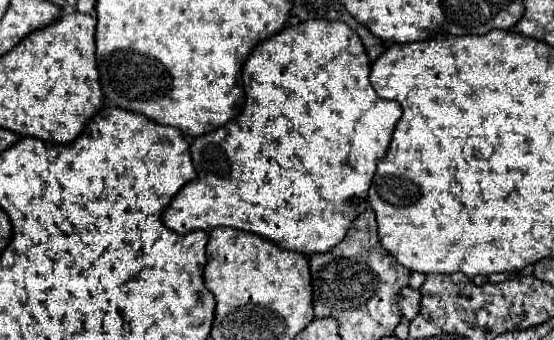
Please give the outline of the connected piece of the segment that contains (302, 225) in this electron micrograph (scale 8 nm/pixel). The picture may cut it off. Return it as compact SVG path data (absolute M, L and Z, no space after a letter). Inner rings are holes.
M306 20L306 22L300 22L296 26L288 24L278 34L274 34L270 38L264 38L260 44L256 44L254 50L250 52L250 56L246 58L244 66L242 66L242 82L250 82L250 86L244 88L246 90L244 108L242 108L240 116L236 116L228 124L224 124L224 126L220 126L220 128L216 128L208 134L196 136L192 140L190 150L192 150L192 162L194 162L194 168L198 172L198 178L194 182L184 184L180 188L180 192L172 198L168 208L164 210L162 222L166 224L166 228L170 228L178 234L184 234L184 232L198 230L198 228L200 230L210 230L210 228L216 228L216 226L230 226L230 228L236 228L236 230L254 232L254 234L278 244L280 248L294 250L294 252L300 252L304 256L332 250L346 236L354 218L366 210L366 196L368 196L368 188L372 184L372 176L376 172L376 162L388 150L392 130L402 116L402 106L398 102L384 100L376 94L376 90L372 88L372 84L368 80L368 72L370 72L368 54L362 46L358 34L352 32L350 26L344 24L344 22Z

